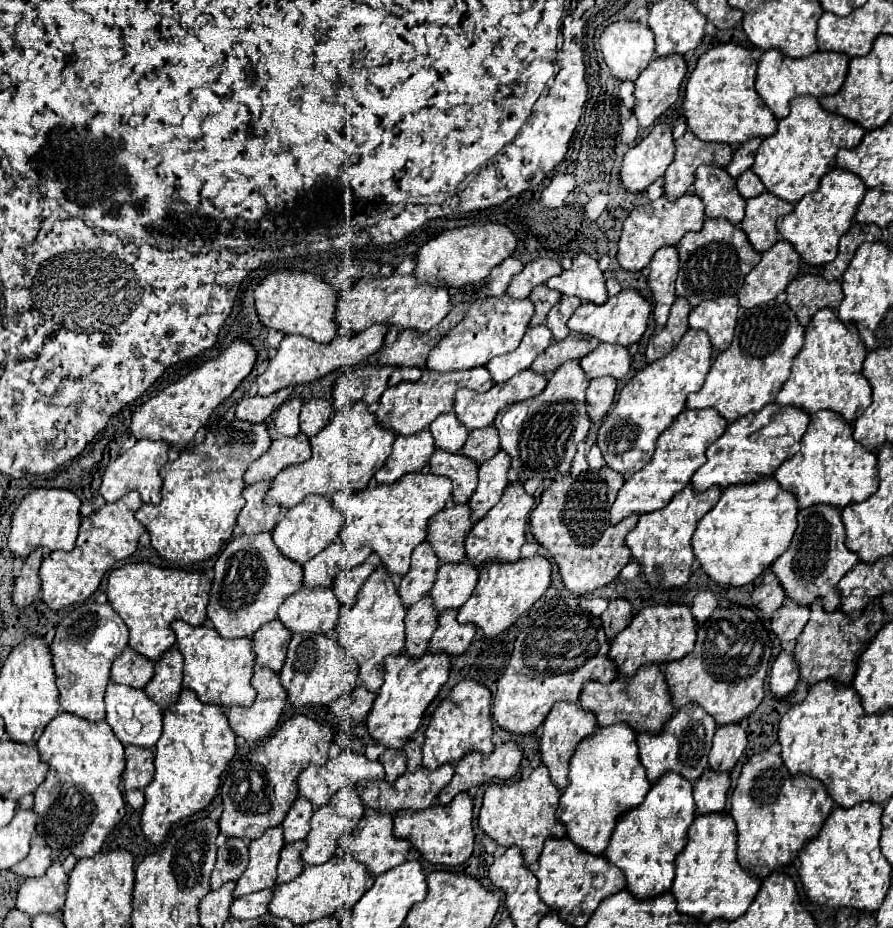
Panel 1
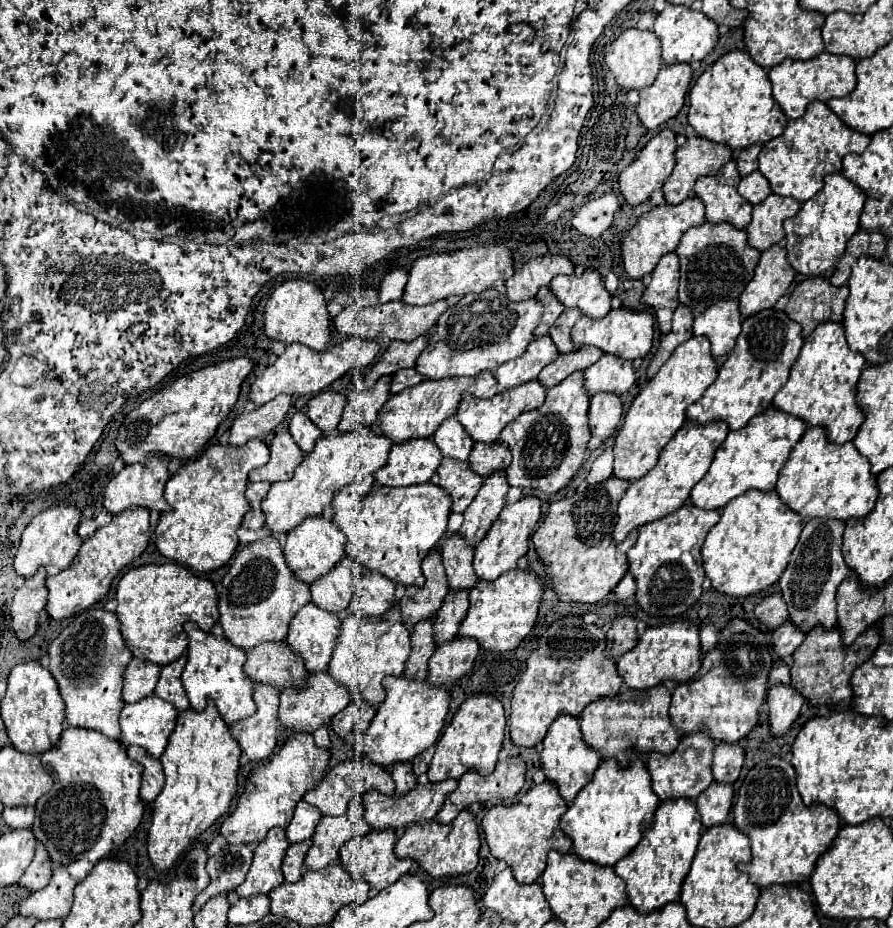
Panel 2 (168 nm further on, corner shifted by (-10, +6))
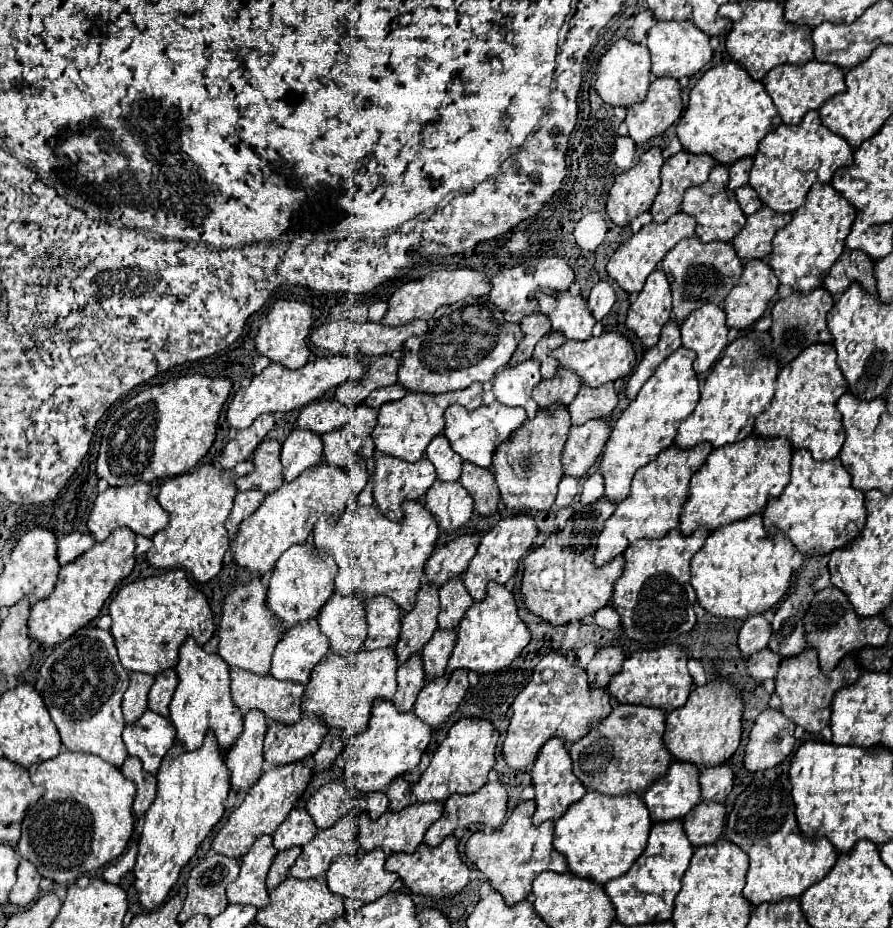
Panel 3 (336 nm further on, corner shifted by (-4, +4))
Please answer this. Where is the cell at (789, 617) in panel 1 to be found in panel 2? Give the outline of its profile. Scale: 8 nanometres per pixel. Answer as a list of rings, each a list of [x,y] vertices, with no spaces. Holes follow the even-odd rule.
[[[789,620],[785,624],[781,624],[773,634],[771,634],[771,648],[777,654],[779,660],[787,662],[791,658],[791,654],[797,650],[797,646],[805,640],[805,634],[793,626]]]

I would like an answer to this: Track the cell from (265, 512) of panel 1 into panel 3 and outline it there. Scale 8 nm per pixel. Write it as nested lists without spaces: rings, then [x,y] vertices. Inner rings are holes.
[[[245,490],[245,492],[237,492],[235,496],[235,504],[233,504],[233,510],[227,518],[227,532],[229,536],[235,536],[239,532],[239,526],[245,518],[249,518],[261,504],[261,500],[265,498],[265,492],[261,490]]]

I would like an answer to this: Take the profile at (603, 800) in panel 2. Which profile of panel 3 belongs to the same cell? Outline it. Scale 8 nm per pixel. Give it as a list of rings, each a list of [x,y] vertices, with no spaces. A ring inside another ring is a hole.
[[[589,790],[555,822],[553,848],[567,858],[569,872],[579,878],[591,878],[597,884],[605,884],[611,878],[623,876],[637,856],[643,854],[651,824],[645,802],[637,792],[607,796],[597,790]]]

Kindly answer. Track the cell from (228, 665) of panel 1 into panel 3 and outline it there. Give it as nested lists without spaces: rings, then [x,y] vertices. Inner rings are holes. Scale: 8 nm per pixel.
[[[187,638],[179,650],[179,664],[175,666],[179,686],[171,700],[171,722],[177,730],[177,740],[187,750],[195,750],[203,744],[205,732],[211,728],[221,748],[229,748],[243,732],[243,712],[237,710],[231,698],[229,664],[219,654],[207,654],[193,638]]]

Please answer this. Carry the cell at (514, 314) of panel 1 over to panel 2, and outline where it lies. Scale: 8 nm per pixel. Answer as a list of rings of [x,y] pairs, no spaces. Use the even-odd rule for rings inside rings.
[[[497,290],[481,294],[465,294],[455,306],[447,308],[433,330],[427,334],[427,348],[417,358],[415,370],[425,380],[443,380],[455,376],[475,376],[483,370],[493,372],[503,362],[523,354],[533,340],[533,330],[539,324],[543,306],[535,298],[525,302],[509,302]]]

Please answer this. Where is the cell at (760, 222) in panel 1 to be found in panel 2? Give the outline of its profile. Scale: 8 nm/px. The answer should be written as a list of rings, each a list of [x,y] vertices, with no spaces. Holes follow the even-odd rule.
[[[771,194],[761,204],[753,206],[753,220],[745,228],[747,242],[761,252],[779,244],[785,238],[783,220],[795,216],[799,208],[801,204],[797,200]]]

